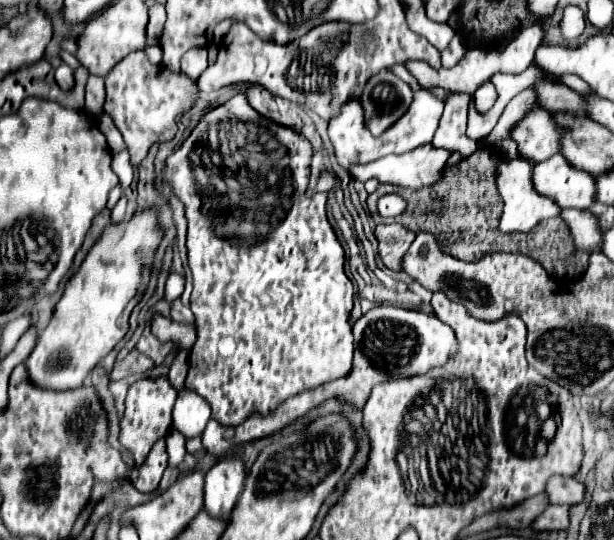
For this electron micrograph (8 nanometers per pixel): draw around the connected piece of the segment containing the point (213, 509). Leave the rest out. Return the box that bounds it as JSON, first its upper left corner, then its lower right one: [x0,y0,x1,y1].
[204,458,244,518]

